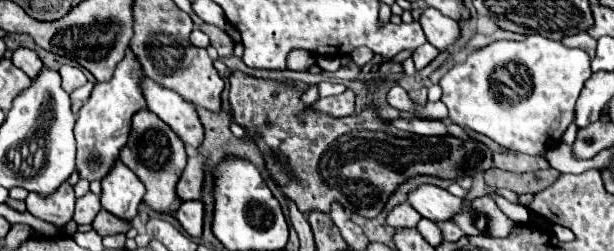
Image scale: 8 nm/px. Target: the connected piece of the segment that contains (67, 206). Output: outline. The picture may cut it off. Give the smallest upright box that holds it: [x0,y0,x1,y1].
[25,182,75,234]

